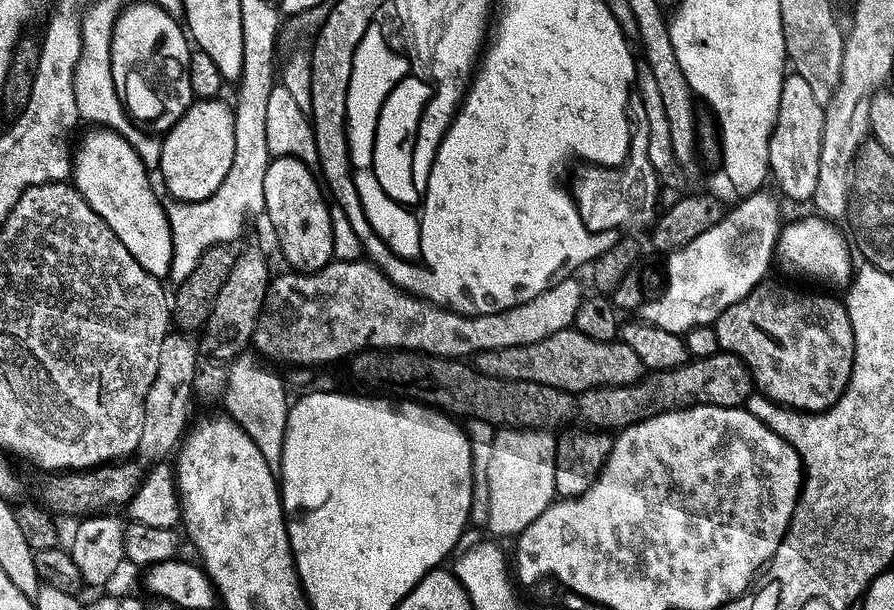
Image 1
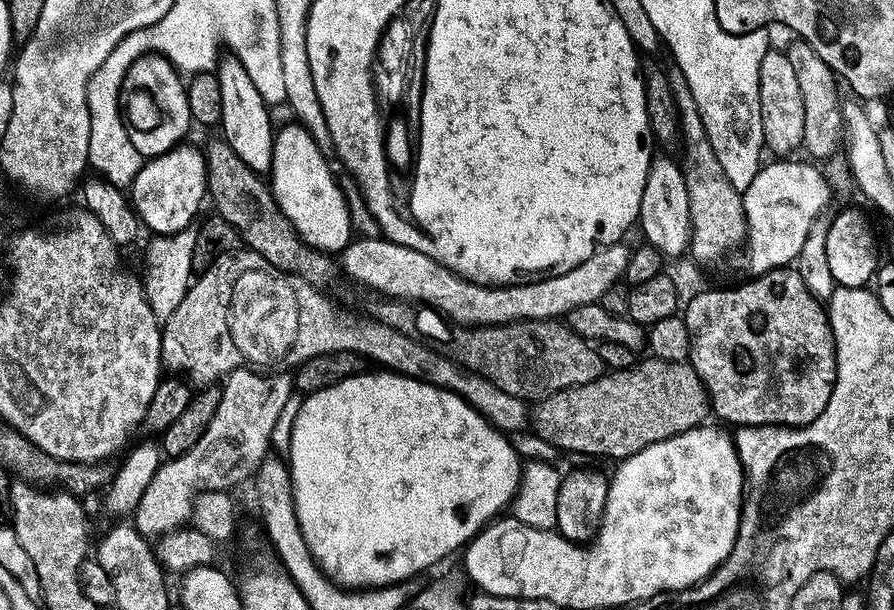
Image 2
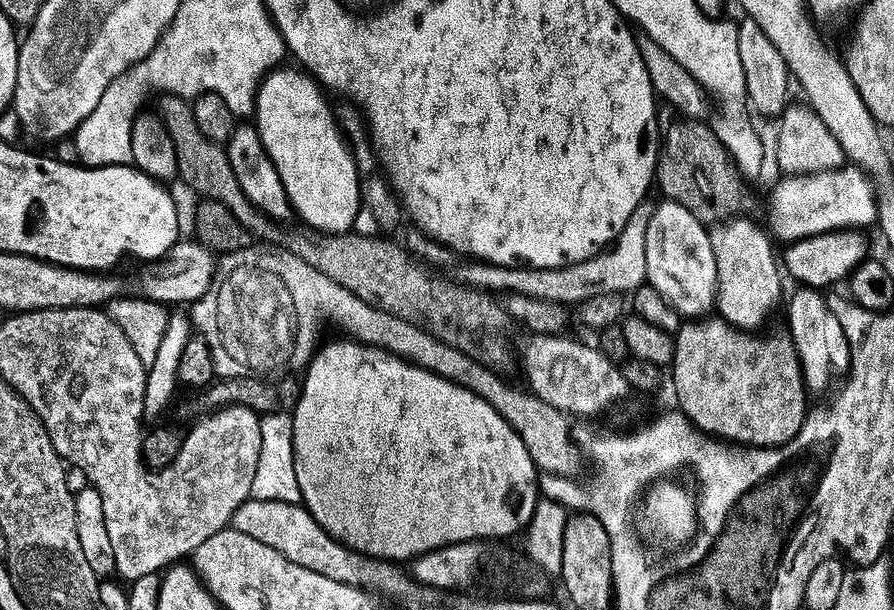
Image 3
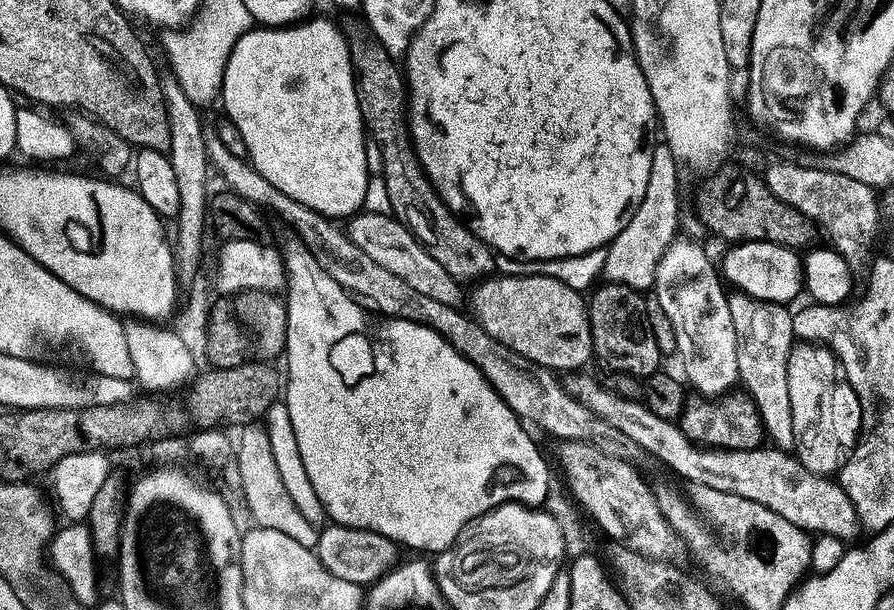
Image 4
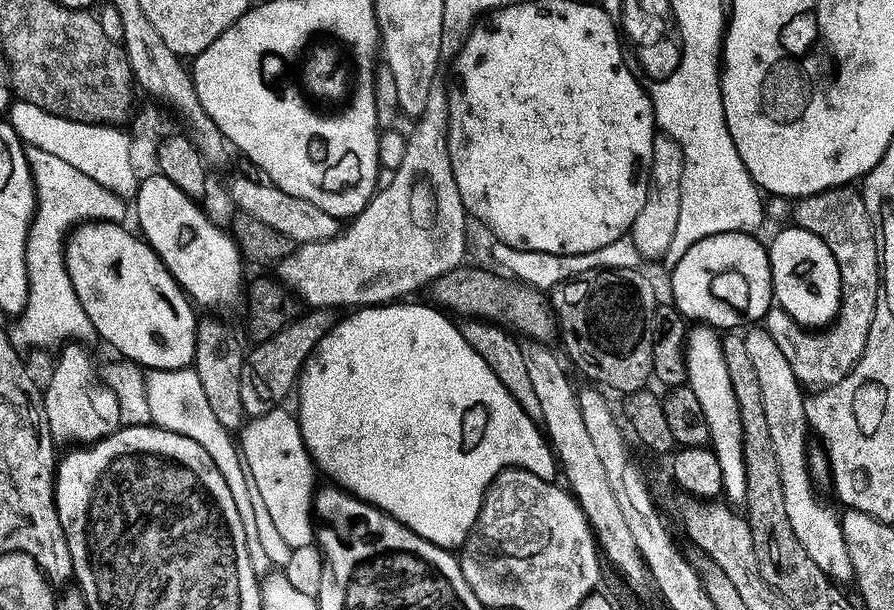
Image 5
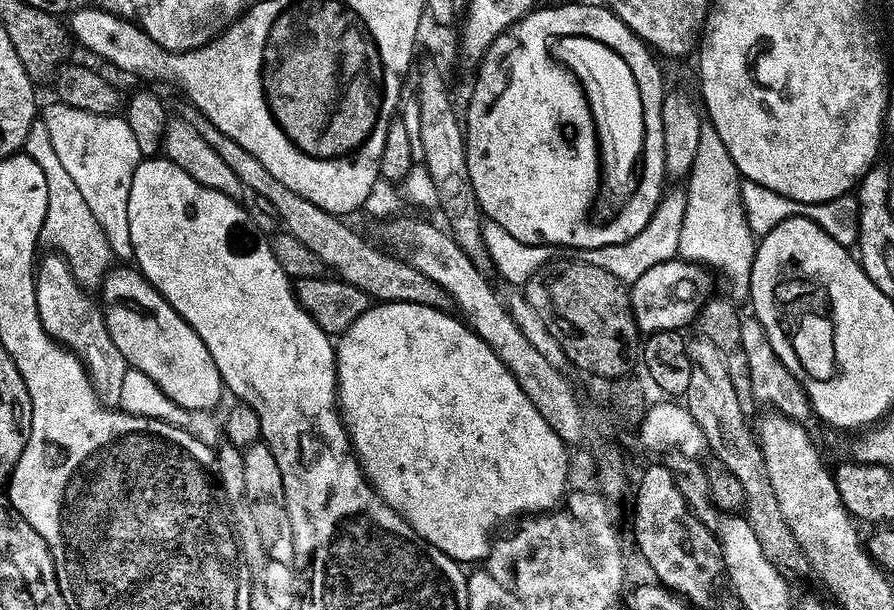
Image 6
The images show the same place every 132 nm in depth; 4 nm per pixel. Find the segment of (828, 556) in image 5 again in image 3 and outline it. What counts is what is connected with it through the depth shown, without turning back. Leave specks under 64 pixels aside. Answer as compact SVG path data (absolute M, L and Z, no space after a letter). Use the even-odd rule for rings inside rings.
M737 218L715 225L710 232L714 246L714 262L718 262L719 315L734 328L747 333L762 329L760 327L771 318L772 311L779 306L780 295L784 292L784 284L780 281L782 268L778 263L778 252L776 256L769 233L761 228L752 218Z

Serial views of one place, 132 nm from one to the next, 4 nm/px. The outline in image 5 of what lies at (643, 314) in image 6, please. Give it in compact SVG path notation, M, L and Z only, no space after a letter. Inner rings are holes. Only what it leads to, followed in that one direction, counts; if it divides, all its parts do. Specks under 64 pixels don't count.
M746 232L718 234L690 246L685 256L675 261L672 272L672 300L676 308L688 320L696 320L701 325L717 330L740 330L743 324L756 326L767 321L769 312L774 308L772 290L772 263L768 257L769 249L756 241L755 235Z

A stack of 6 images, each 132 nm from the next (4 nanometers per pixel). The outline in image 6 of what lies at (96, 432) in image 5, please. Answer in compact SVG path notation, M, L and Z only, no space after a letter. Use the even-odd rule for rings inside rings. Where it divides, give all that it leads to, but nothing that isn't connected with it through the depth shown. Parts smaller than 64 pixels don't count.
M48 254L39 261L36 269L36 301L38 314L46 334L62 348L67 348L80 360L88 380L92 383L94 394L105 408L120 408L124 379L130 370L122 350L114 346L110 330L106 326L103 307L96 304L84 293L85 285L74 278L67 260L59 254Z

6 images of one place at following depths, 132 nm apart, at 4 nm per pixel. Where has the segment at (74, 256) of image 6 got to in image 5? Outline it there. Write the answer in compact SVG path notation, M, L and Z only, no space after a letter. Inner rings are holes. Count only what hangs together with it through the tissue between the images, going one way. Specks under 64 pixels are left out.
M28 148L27 153L36 183L36 218L28 235L28 304L15 321L16 329L11 329L12 343L25 350L59 349L69 342L88 342L84 340L93 339L96 331L74 290L64 251L70 234L81 224L119 221L125 201L98 186L94 178L86 178L82 170L74 170L74 166L62 162L62 158L46 154L46 150Z

